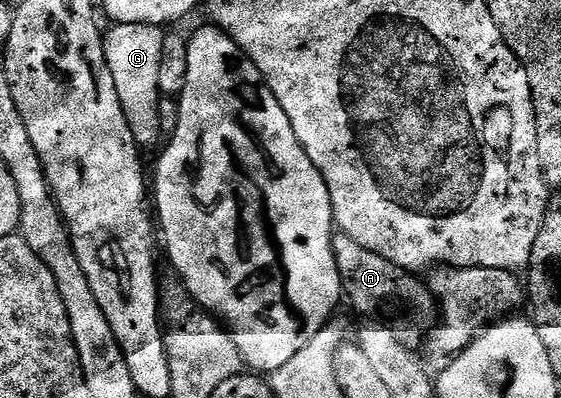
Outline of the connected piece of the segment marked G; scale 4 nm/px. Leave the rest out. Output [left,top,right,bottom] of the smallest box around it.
[102,24,166,147]

